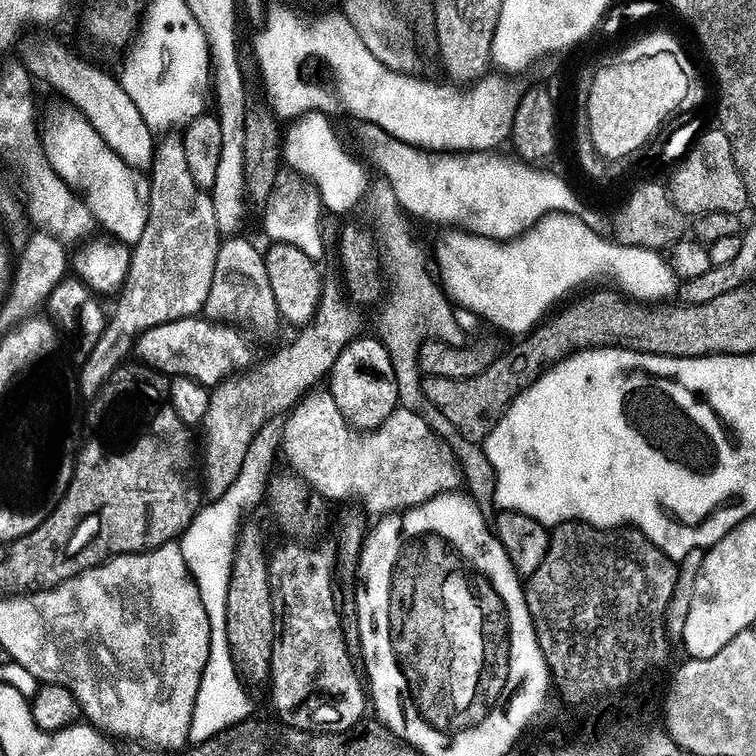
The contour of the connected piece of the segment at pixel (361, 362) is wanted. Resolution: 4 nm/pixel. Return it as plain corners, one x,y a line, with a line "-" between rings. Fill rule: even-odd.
377,337
356,338
344,348
328,382
331,396
346,419
366,430
380,428
401,405
393,359

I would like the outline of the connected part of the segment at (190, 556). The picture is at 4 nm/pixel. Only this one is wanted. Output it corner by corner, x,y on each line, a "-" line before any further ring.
258,436
247,452
242,472
238,476
238,482
227,491
227,494
222,499
211,501
199,510
195,519
192,520
192,524
180,540
183,557
186,558
193,580
199,586
199,596
202,598
203,606
206,607
211,628
211,654
206,670
203,672
202,686
199,688
198,702
195,704
195,712
191,720
191,738
189,743
194,746
207,744
218,734
226,731
226,729
230,729
244,720
249,720
255,715
254,702
242,682
242,676
238,670
240,664
234,654
228,634
228,594
233,576
233,562
235,560
238,537
244,522
244,517
242,516
248,504
262,504
267,499
269,478
275,473
277,467
277,465
275,466
276,456
279,457
280,454
277,443
275,446
273,438
265,436

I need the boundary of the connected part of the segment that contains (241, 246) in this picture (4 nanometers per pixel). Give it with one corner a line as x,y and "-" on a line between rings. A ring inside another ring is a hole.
225,239
220,245
217,268
214,270
213,288
209,300
203,308
203,315
216,322
239,318
246,322
246,314
240,316
240,310
248,310
250,318
254,316
254,326
259,320
269,320
273,326
281,323
282,317
278,310
278,302
274,298
274,288
270,286
270,274
266,270
266,256
259,252
248,240

